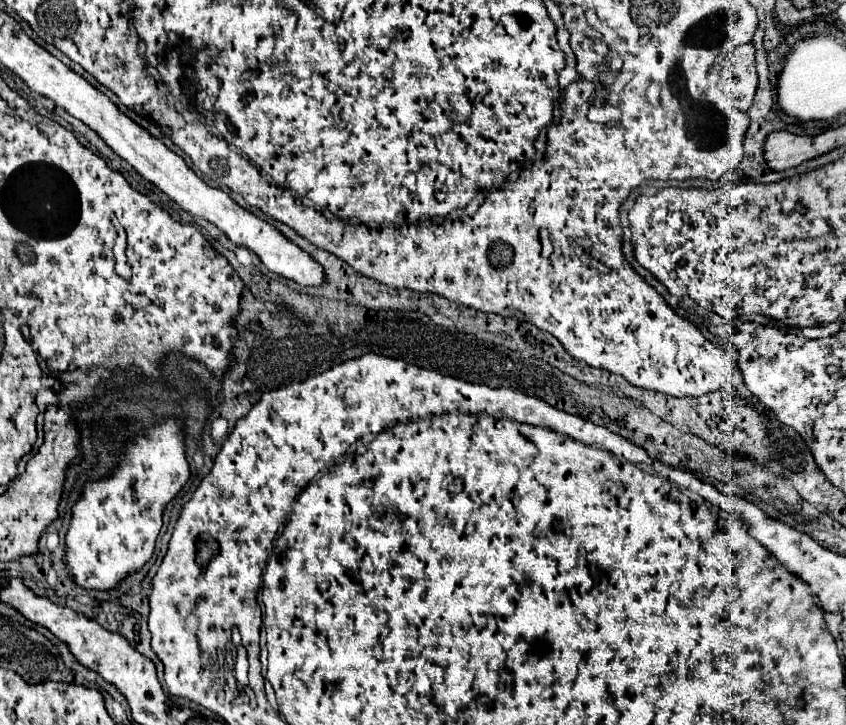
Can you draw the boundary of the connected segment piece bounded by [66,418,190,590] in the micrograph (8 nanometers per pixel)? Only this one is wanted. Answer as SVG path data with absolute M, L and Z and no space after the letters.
M168 418L162 424L150 428L144 438L136 438L136 442L128 446L120 466L108 480L86 484L82 498L72 508L72 524L66 534L66 562L76 584L82 588L110 590L118 586L126 574L140 570L154 552L154 542L162 526L164 506L180 492L188 476L190 470L184 456L182 426L178 420Z

